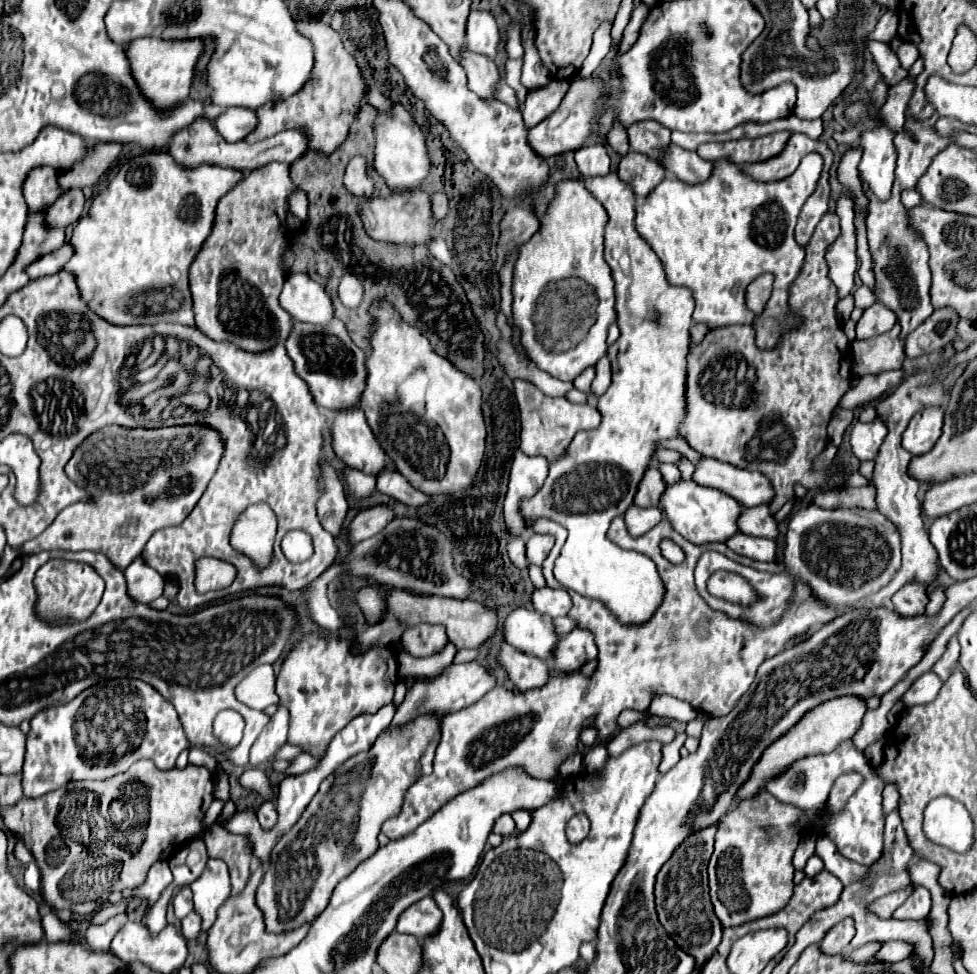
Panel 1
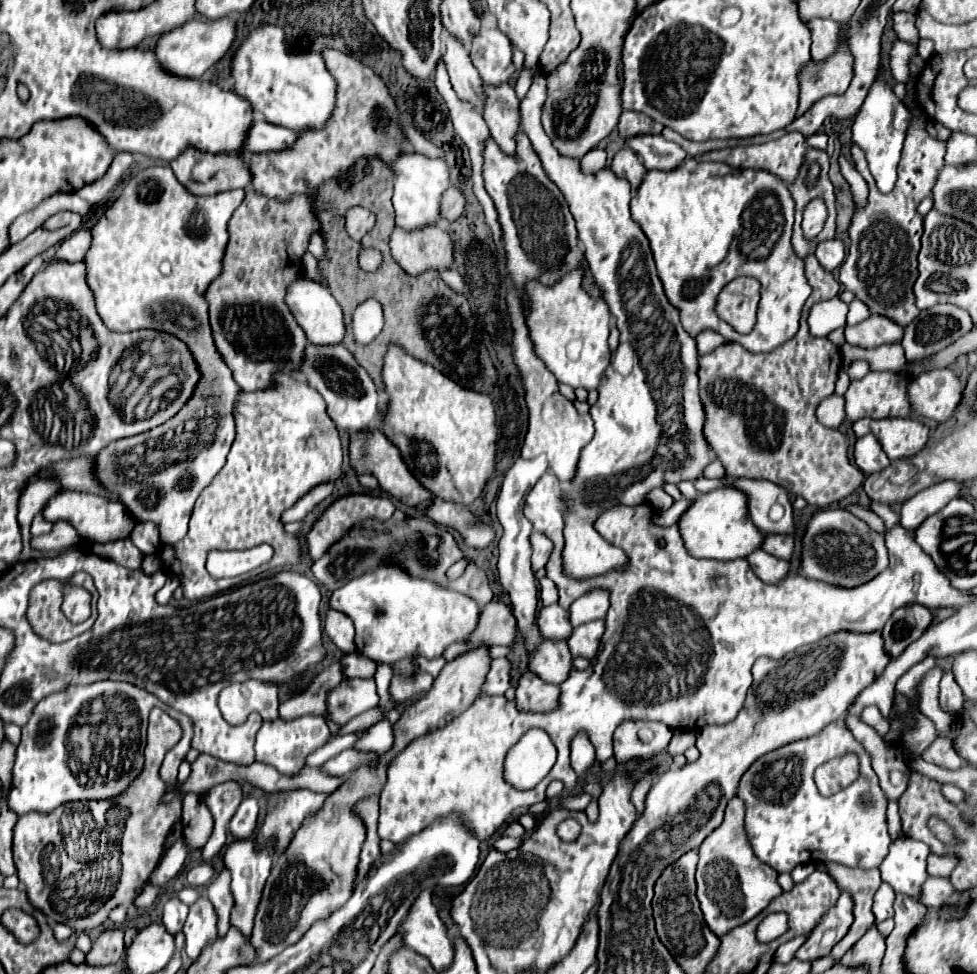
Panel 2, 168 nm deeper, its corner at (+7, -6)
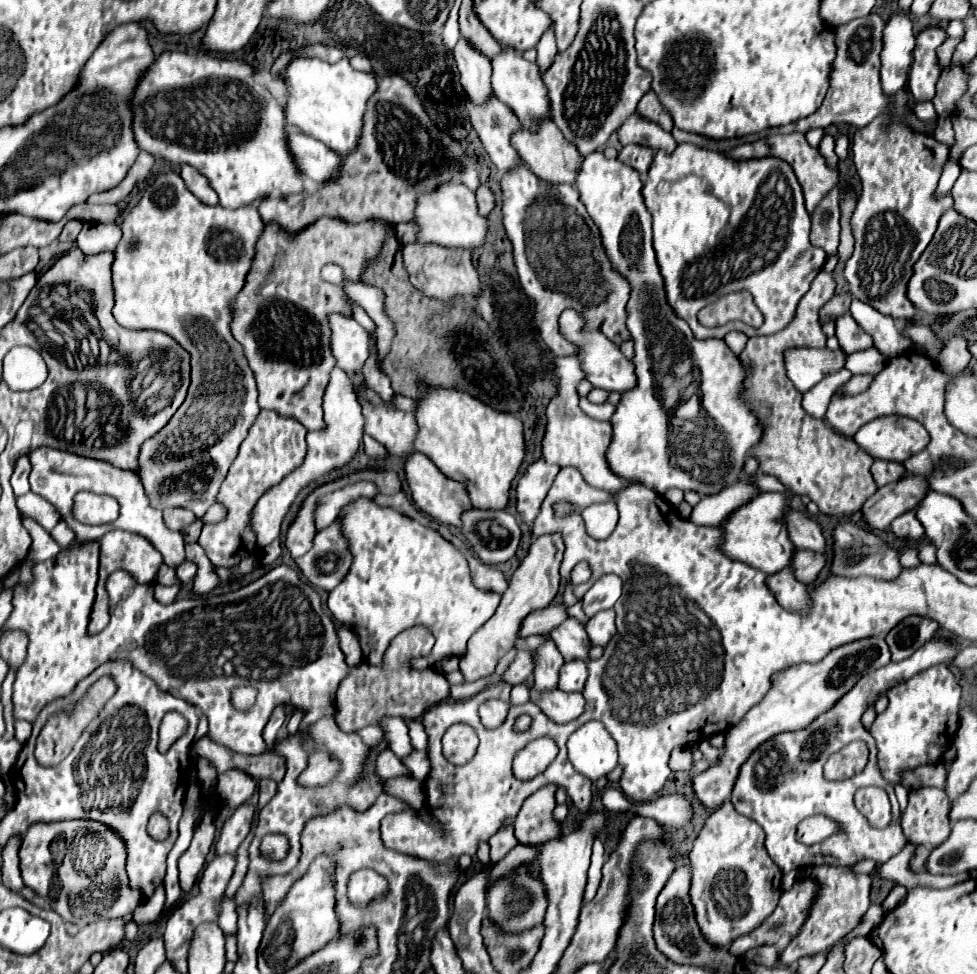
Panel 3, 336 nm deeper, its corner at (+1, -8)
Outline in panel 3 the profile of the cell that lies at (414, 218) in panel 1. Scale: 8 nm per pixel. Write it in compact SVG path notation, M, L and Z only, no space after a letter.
M404 244L404 268L410 274L410 282L424 292L426 296L438 298L438 300L450 300L452 296L470 296L474 298L480 294L480 280L478 272L472 266L470 252L462 248L440 248L438 244Z

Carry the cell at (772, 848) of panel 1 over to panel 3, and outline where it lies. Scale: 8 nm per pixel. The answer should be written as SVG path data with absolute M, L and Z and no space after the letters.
M730 800L720 810L710 814L710 818L706 820L690 852L690 864L692 864L690 896L696 908L696 920L700 924L700 930L704 932L704 936L708 936L708 942L712 944L726 946L736 936L756 930L756 926L762 924L762 920L776 908L780 900L782 872L780 868L776 868L776 864L772 864L764 848L764 830L754 820L748 820L746 816L738 814Z

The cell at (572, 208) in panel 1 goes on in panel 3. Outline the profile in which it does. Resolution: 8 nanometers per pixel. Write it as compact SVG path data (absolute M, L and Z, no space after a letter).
M564 310L558 318L560 324L560 334L576 346L576 356L580 360L580 366L584 370L586 380L594 386L594 388L602 388L602 390L616 390L616 392L626 392L630 388L634 388L636 384L636 374L634 374L634 364L620 352L620 348L616 348L616 344L612 344L604 334L600 334L598 330L588 330L586 328L586 320L580 312L576 310Z

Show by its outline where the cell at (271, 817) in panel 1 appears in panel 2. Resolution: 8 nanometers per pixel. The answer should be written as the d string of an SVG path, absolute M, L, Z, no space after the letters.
M244 798L236 814L230 820L230 832L236 840L246 840L252 836L258 818L258 802L254 798Z

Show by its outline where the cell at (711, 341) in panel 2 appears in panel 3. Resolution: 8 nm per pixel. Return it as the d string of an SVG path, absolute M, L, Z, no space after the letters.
M728 332L724 336L724 342L728 344L728 348L734 352L734 354L740 354L744 350L744 344L746 344L746 336L742 332Z

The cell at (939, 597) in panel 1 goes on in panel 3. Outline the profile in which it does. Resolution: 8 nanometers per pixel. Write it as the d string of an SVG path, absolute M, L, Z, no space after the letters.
M936 664L926 668L922 674L896 684L886 696L890 704L886 712L876 716L870 734L878 746L878 766L884 778L898 784L902 770L940 762L940 748L954 742L960 710L960 686L946 664Z

